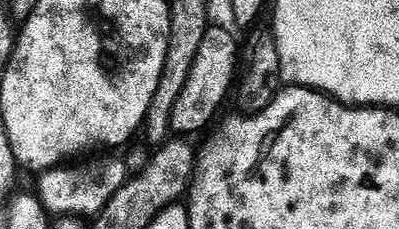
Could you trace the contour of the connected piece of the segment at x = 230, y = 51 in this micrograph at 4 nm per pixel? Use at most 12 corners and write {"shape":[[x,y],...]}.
{"shape":[[209,27],[170,117],[177,135],[214,124],[239,41]]}

